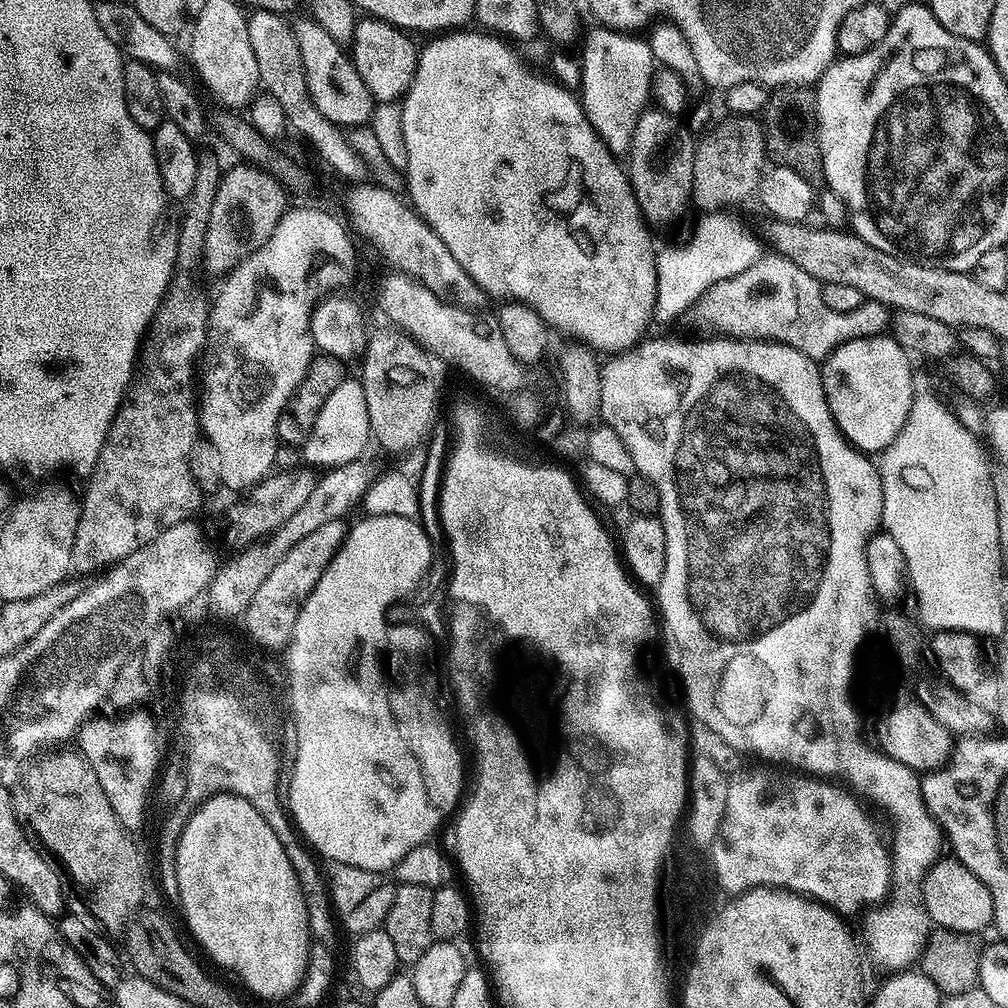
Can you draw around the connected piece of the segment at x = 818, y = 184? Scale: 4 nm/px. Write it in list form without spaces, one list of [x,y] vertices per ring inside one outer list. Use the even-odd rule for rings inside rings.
[[[790,84],[771,93],[762,113],[764,150],[775,166],[786,166],[794,174],[806,178],[813,190],[825,187],[820,143],[816,133],[816,94],[811,87]]]

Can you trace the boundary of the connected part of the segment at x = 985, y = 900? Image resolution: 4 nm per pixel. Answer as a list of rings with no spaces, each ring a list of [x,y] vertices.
[[[941,858],[924,876],[924,905],[928,911],[928,917],[933,925],[946,930],[958,930],[959,932],[983,933],[983,928],[991,929],[994,924],[994,898],[990,898],[990,890],[978,879],[973,872],[966,870],[962,862],[955,858]]]

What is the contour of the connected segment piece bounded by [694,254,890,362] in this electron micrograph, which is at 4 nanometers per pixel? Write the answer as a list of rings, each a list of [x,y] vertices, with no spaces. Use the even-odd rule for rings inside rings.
[[[761,255],[742,273],[709,283],[705,287],[704,295],[694,305],[694,312],[700,315],[701,322],[712,331],[709,333],[733,340],[766,340],[788,344],[809,360],[823,362],[838,346],[851,340],[879,336],[889,327],[890,310],[884,304],[879,304],[877,300],[865,300],[862,306],[858,306],[858,310],[837,314],[836,311],[827,308],[826,302],[822,302],[821,281],[806,274],[806,270],[794,266],[794,262],[790,262],[784,256],[767,255]]]

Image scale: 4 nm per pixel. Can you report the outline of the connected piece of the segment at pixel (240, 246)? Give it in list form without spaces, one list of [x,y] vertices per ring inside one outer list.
[[[236,162],[232,169],[225,171],[220,177],[218,194],[214,194],[214,206],[210,206],[210,226],[206,226],[206,246],[202,257],[202,268],[212,276],[223,278],[243,262],[254,250],[258,250],[274,234],[278,222],[290,207],[285,185],[277,180],[271,172],[257,168],[247,162]]]

